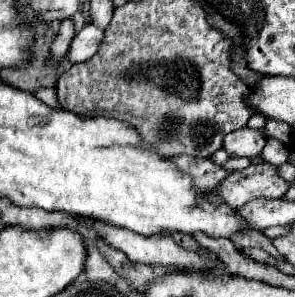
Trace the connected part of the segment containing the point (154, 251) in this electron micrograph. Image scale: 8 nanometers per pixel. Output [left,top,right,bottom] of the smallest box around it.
[86,219,210,271]

